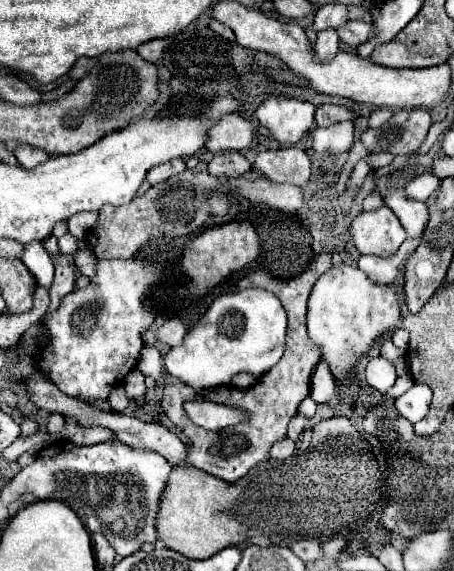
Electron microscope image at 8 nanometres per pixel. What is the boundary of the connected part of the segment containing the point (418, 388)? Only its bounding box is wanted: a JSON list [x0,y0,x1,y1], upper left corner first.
[393,384,431,422]

